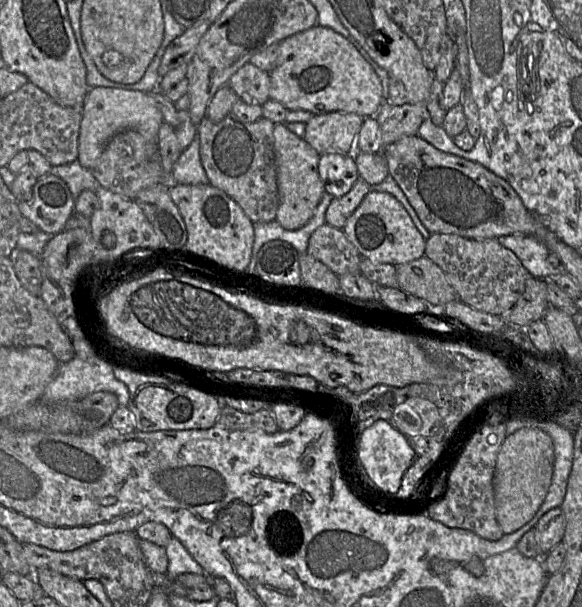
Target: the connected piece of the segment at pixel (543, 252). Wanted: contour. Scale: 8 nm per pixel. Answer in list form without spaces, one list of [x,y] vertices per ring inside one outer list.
[[[512,234],[501,236],[497,241],[511,250],[521,261],[524,268],[535,278],[553,279],[564,272],[563,266],[552,266],[547,262],[549,250],[544,243],[533,236]]]

